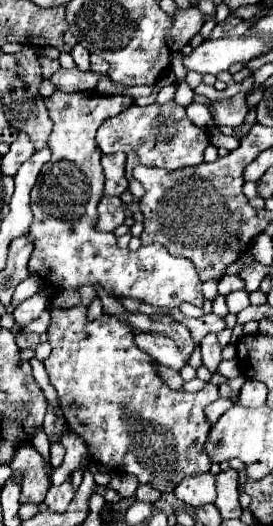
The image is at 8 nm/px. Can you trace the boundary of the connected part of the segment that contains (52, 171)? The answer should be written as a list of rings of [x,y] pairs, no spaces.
[[[55,91],[49,99],[45,99],[49,117],[53,121],[53,131],[49,135],[49,147],[53,151],[53,157],[49,163],[43,165],[39,179],[31,191],[31,211],[33,211],[33,223],[29,229],[29,235],[33,237],[33,255],[29,259],[29,271],[41,275],[43,283],[53,289],[55,293],[71,291],[83,285],[99,285],[107,293],[113,293],[117,297],[131,297],[155,307],[179,307],[181,303],[189,301],[193,305],[203,305],[203,293],[201,293],[201,279],[193,267],[193,263],[185,257],[173,257],[161,243],[141,245],[137,251],[121,249],[117,245],[115,233],[103,233],[97,229],[97,203],[103,195],[103,167],[99,163],[101,149],[95,141],[95,133],[99,125],[121,113],[123,109],[133,105],[131,97],[99,97],[91,91],[79,91],[79,93],[63,93]]]

